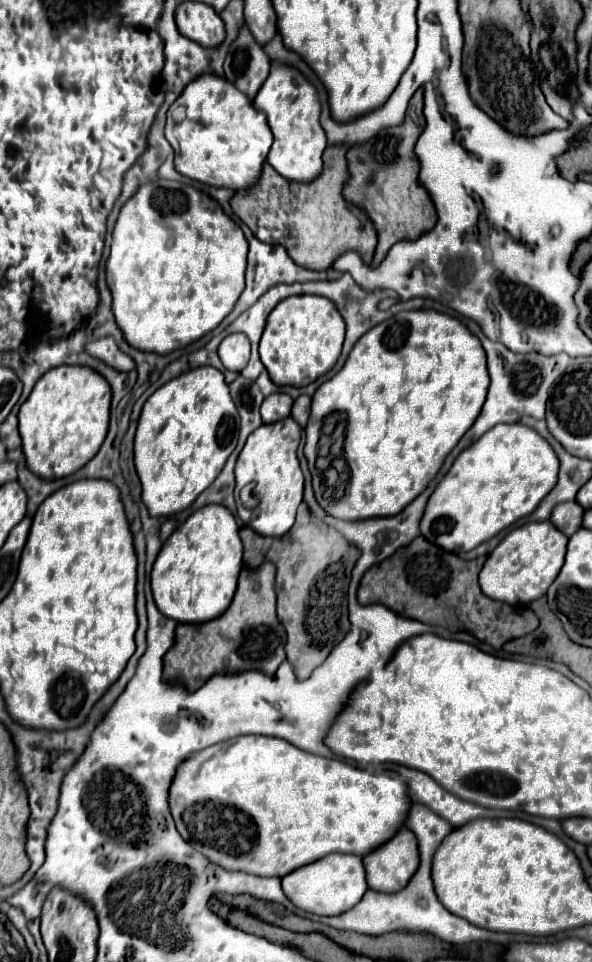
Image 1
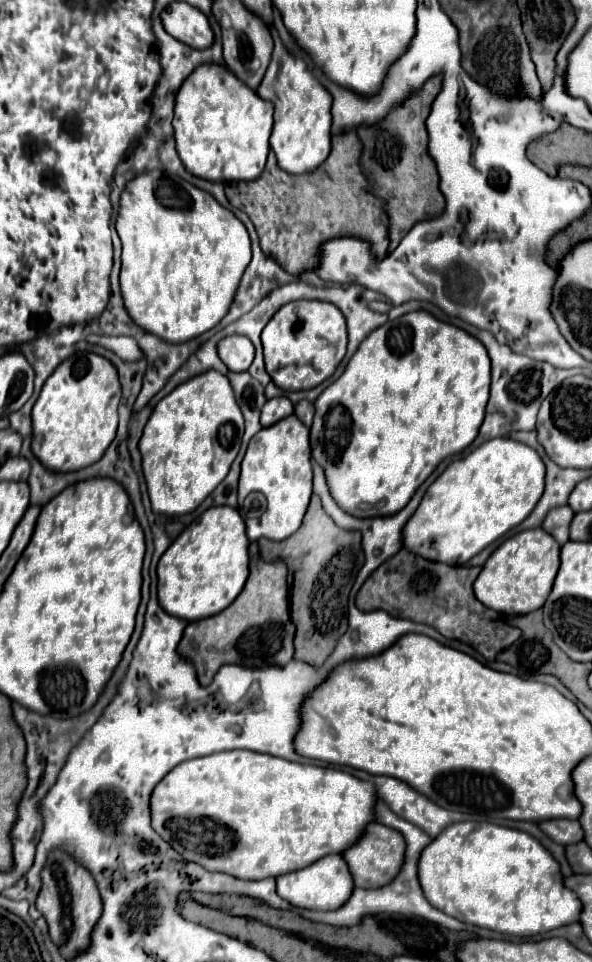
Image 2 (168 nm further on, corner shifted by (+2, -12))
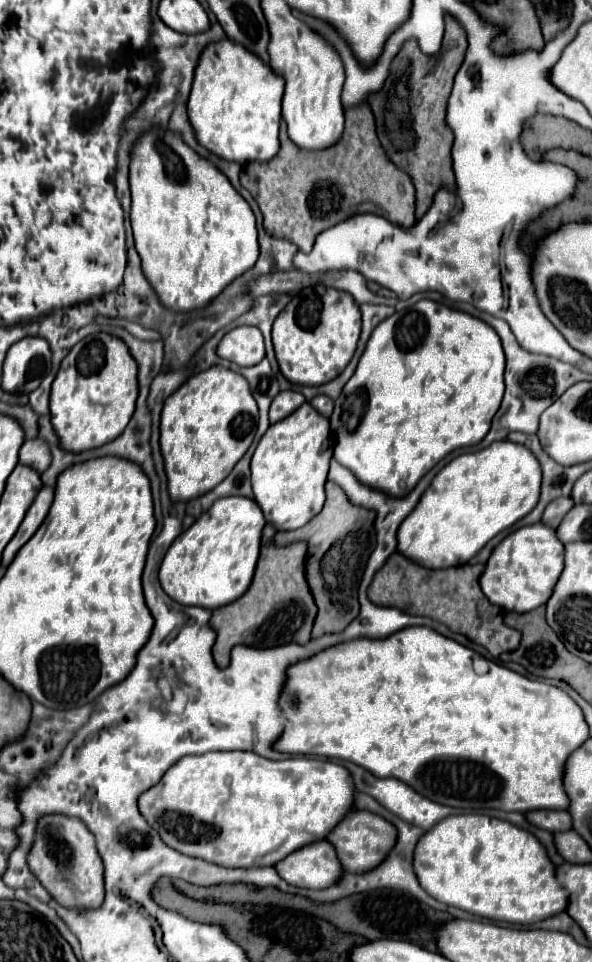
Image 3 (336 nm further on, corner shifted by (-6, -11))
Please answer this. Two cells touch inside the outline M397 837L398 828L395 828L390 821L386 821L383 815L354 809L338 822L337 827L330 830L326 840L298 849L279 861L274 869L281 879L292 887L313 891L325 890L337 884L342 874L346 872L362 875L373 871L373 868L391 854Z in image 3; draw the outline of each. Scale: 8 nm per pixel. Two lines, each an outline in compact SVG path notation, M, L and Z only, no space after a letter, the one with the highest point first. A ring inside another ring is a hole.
M354 809L348 812L337 824L337 827L330 830L326 840L334 846L337 853L338 862L341 862L345 872L362 875L365 872L373 871L386 856L391 854L391 850L396 844L398 828L395 828L390 821L386 821L383 815Z
M327 840L298 849L279 861L274 869L288 885L313 891L331 888L346 873L334 846Z

